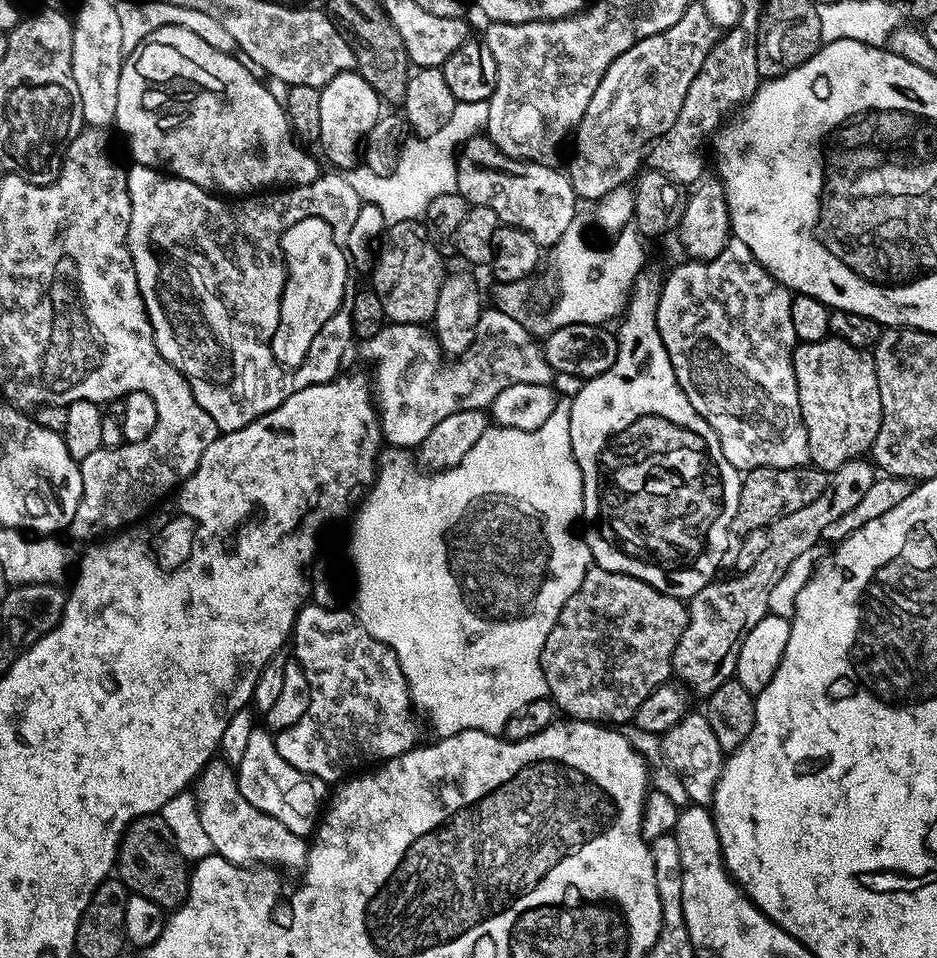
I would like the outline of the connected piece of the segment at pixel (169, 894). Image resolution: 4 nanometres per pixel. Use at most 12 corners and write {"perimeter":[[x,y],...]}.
{"perimeter":[[159,814],[124,831],[114,872],[131,895],[175,910],[189,865]]}

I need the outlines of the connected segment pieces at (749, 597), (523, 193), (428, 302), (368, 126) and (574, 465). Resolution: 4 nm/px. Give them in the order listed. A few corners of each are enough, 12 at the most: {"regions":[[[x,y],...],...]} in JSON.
{"regions":[[[851,460],[810,506],[768,529],[749,572],[687,601],[672,676],[693,697],[735,677],[739,647],[770,590],[826,526],[870,491]],[[463,144],[456,191],[501,225],[558,243],[577,219],[567,171]],[[411,220],[388,224],[370,273],[393,324],[427,325],[446,275]],[[359,72],[320,89],[318,143],[333,169],[357,167],[382,101]],[[570,403],[389,447],[354,611],[436,731],[503,733],[594,564]]]}

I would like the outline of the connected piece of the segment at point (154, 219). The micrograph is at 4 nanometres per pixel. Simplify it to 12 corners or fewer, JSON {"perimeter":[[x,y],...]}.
{"perimeter":[[133,163],[154,342],[221,433],[341,375],[340,307],[271,352],[284,231],[358,218],[347,175],[221,198]]}

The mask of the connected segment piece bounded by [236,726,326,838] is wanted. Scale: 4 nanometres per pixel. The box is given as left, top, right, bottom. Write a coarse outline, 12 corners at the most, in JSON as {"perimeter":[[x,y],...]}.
{"perimeter":[[253,728],[236,781],[250,806],[305,838],[326,781],[290,766]]}

